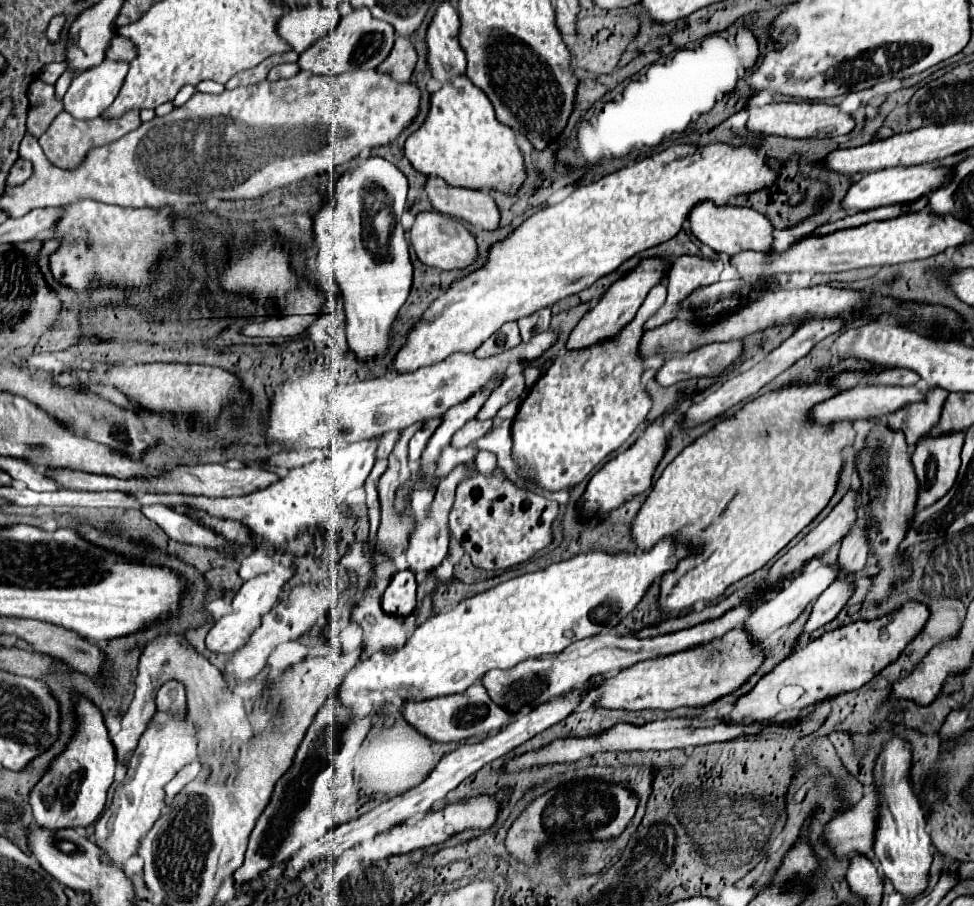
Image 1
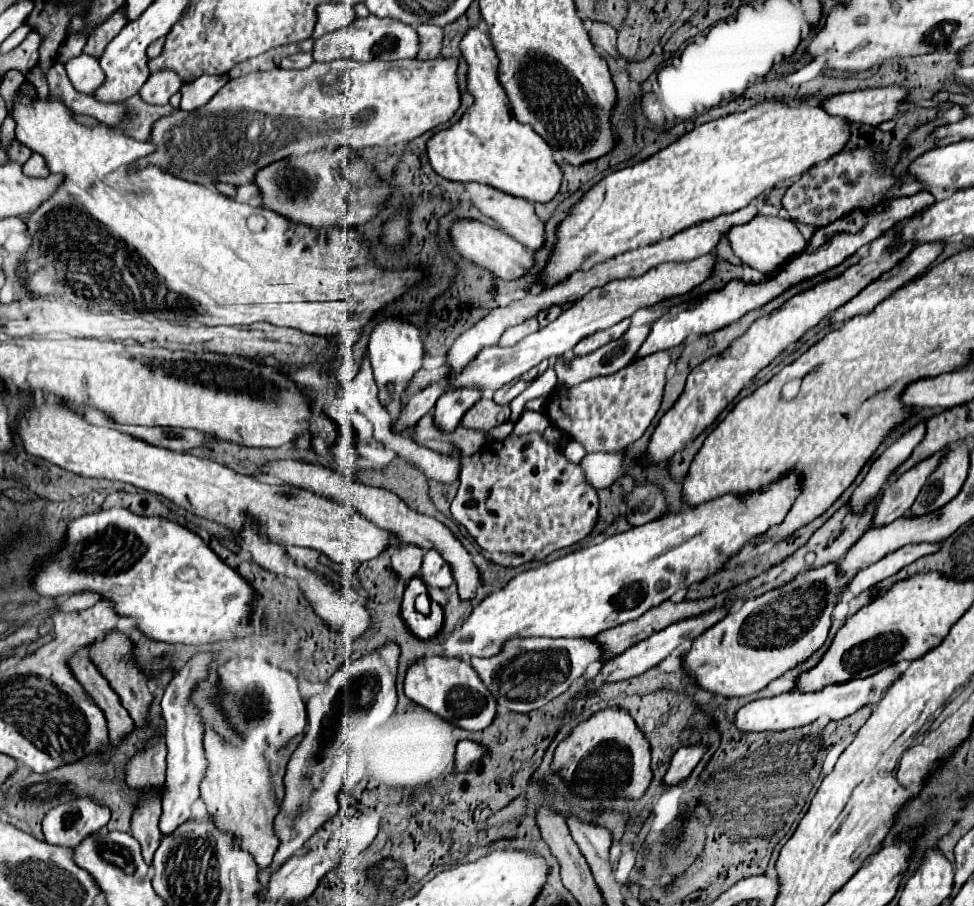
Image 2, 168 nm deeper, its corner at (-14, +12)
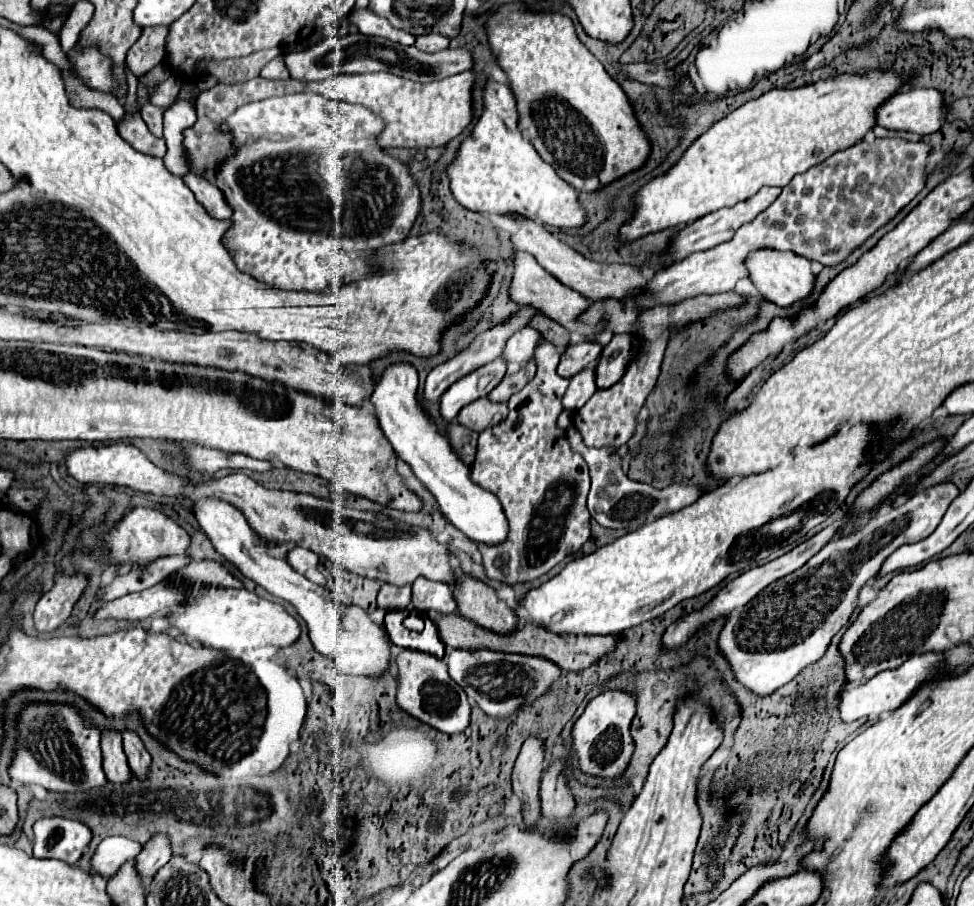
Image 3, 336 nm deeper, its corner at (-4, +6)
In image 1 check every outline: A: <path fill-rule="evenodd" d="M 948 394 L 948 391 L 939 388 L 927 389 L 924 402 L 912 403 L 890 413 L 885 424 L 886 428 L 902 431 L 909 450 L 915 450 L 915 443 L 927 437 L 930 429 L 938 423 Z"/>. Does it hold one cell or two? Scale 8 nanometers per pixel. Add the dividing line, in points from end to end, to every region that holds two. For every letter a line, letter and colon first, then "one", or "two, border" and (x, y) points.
A: one

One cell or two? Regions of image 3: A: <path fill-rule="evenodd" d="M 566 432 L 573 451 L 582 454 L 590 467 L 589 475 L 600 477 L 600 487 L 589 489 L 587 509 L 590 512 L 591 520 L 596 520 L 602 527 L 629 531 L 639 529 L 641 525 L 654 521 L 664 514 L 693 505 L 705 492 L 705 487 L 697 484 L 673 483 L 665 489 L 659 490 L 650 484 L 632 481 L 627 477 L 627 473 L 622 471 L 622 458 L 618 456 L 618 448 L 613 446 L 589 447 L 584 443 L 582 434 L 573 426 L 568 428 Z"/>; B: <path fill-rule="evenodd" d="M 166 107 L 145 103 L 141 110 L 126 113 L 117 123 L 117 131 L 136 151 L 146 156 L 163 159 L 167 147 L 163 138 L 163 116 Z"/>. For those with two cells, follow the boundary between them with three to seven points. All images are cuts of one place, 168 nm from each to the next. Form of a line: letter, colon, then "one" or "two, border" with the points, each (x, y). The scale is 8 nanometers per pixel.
A: one
B: two, border (140, 111), (140, 117), (147, 128), (155, 136), (162, 138)

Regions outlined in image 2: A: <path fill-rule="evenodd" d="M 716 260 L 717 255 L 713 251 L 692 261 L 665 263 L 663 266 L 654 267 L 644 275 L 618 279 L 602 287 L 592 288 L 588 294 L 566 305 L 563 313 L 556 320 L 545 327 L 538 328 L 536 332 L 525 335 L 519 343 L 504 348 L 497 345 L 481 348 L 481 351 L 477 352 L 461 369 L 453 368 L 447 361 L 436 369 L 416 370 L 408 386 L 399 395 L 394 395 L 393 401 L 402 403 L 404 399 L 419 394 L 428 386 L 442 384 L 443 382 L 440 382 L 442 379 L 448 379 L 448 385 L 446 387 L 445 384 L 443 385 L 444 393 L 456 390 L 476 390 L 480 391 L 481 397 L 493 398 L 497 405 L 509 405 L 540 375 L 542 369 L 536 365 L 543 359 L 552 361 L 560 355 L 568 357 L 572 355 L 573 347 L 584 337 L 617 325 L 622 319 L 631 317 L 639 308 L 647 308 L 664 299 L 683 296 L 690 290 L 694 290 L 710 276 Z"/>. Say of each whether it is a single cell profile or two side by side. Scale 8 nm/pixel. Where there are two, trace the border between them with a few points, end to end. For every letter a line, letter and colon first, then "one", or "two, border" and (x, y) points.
A: two, border (535, 367), (532, 366), (498, 388), (493, 393), (493, 397)

